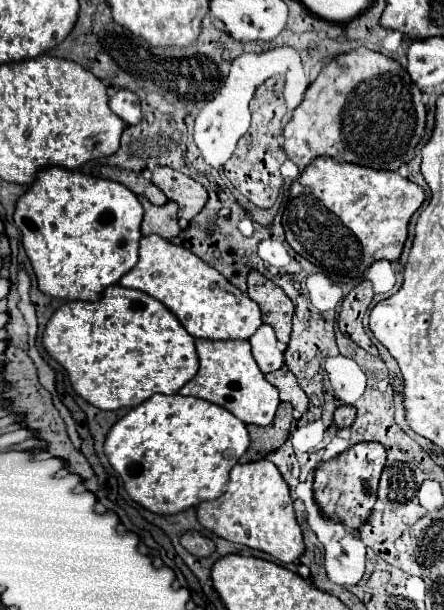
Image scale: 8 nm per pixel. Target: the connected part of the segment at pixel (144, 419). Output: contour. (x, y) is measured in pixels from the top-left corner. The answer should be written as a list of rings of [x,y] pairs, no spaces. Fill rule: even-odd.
[[[156,393],[112,425],[104,453],[134,501],[154,513],[168,515],[222,495],[230,469],[248,443],[246,425],[224,407],[198,397]]]

